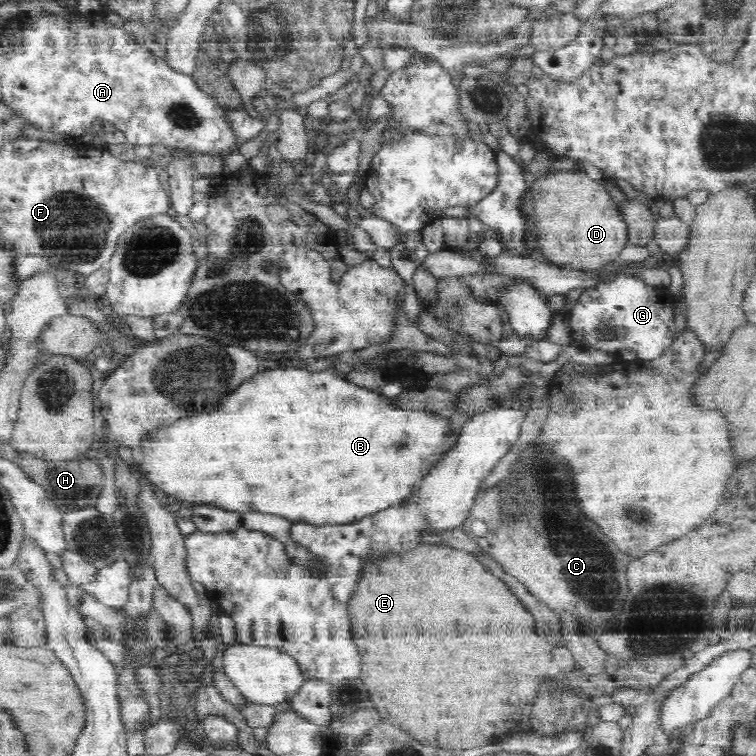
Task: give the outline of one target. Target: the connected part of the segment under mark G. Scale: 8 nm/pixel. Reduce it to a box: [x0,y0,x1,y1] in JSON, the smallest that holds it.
[569,275,676,360]

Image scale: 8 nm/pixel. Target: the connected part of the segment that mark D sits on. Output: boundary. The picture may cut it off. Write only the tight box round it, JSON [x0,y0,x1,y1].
[530,170,628,271]

